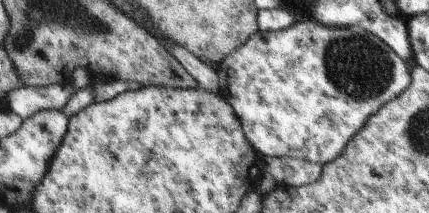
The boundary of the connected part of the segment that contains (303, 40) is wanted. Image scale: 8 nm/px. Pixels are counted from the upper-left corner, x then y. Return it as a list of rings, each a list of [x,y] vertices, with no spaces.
[[[298,18],[294,25],[280,31],[261,32],[259,29],[252,34],[246,43],[231,51],[219,64],[217,64],[217,76],[220,80],[218,93],[233,106],[233,110],[238,115],[249,142],[258,151],[261,158],[298,158],[309,162],[317,163],[322,167],[339,157],[346,145],[352,141],[353,137],[366,125],[368,119],[380,111],[381,107],[397,97],[401,91],[406,89],[408,83],[412,81],[412,73],[409,71],[410,65],[400,58],[389,44],[378,39],[377,35],[366,31],[358,26],[342,27],[322,27],[320,23],[312,19]]]

